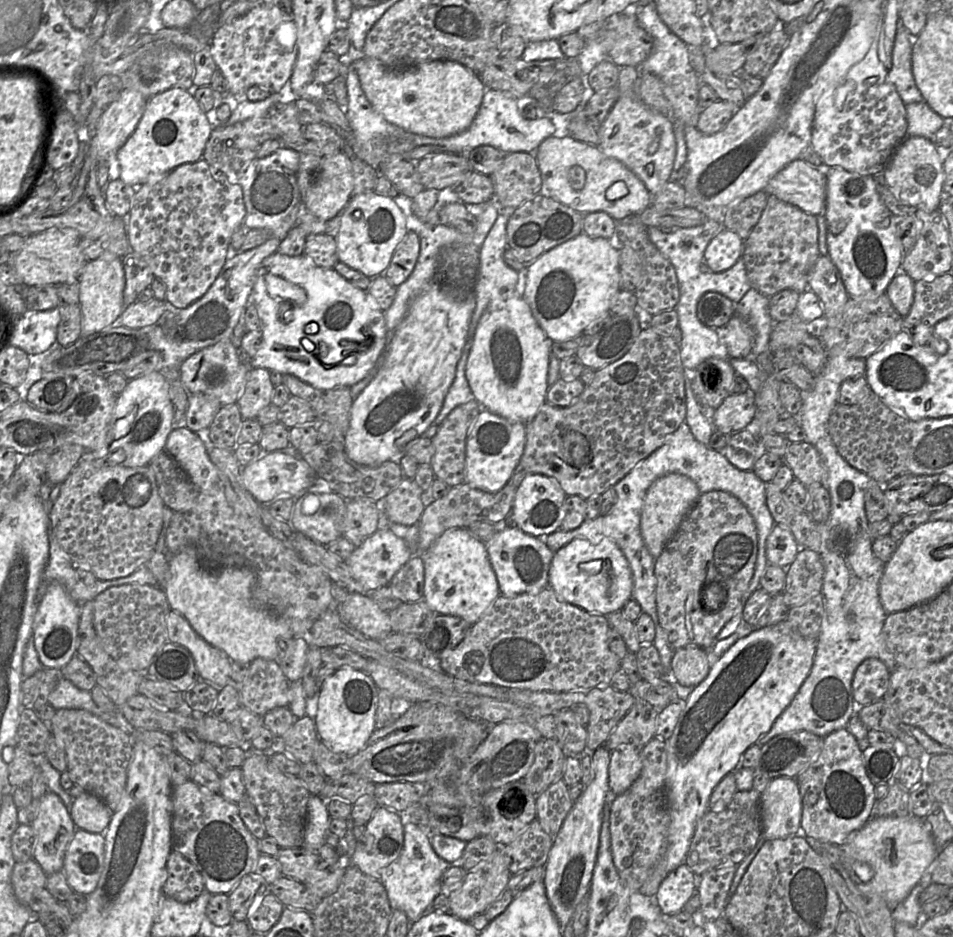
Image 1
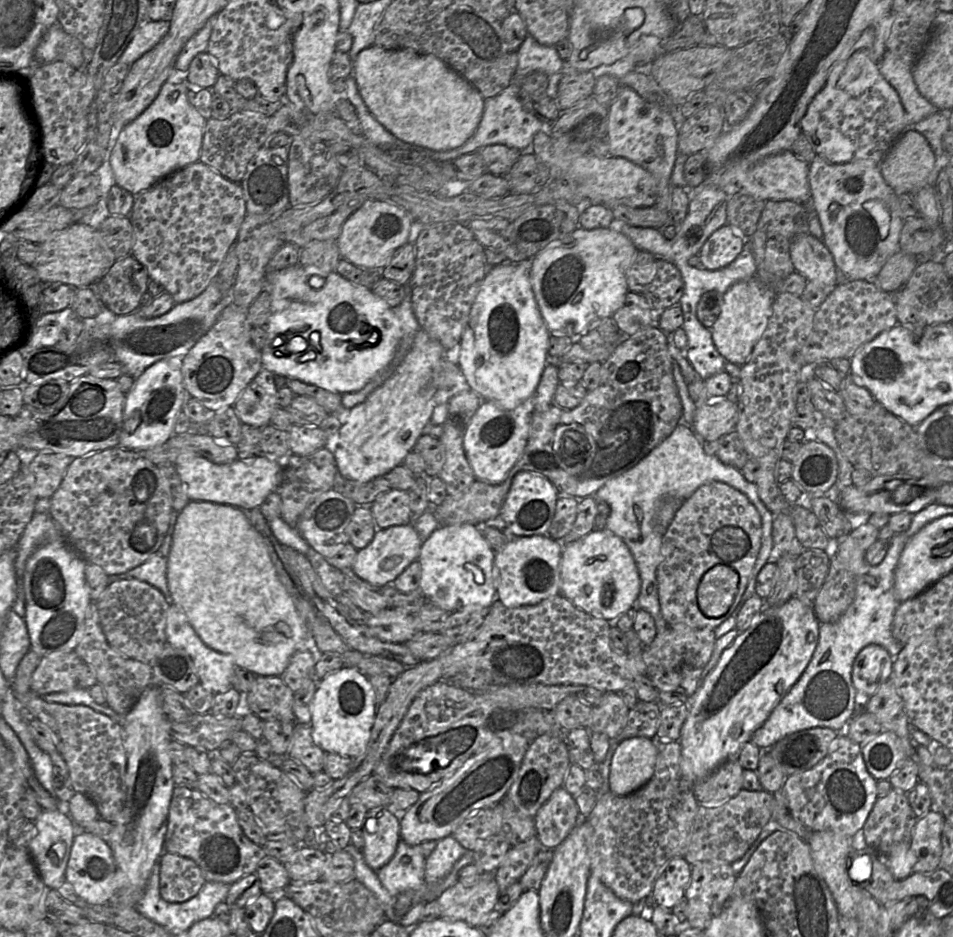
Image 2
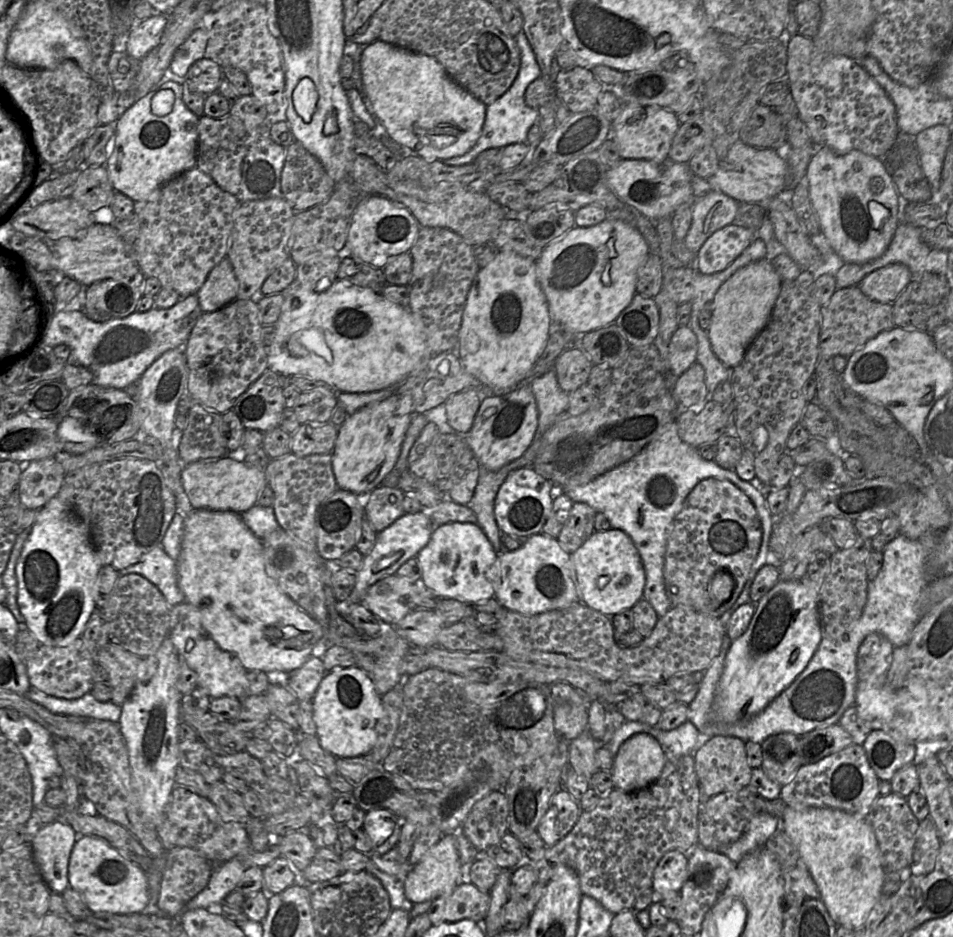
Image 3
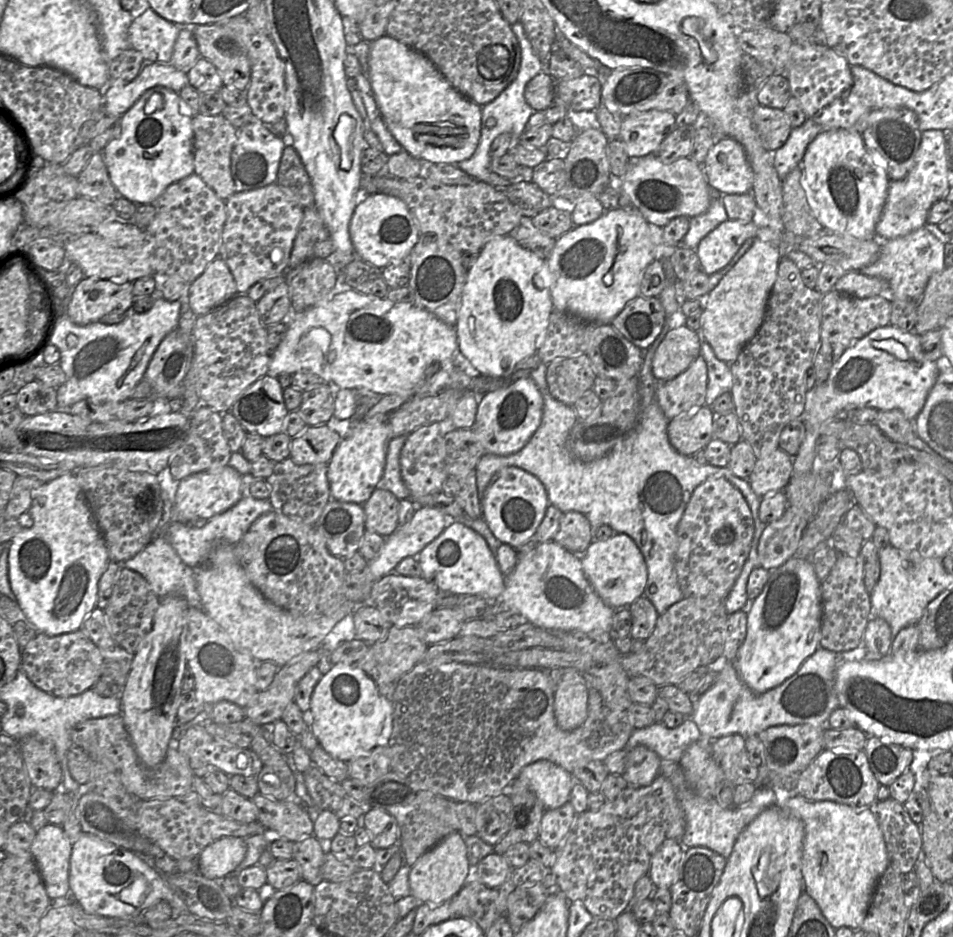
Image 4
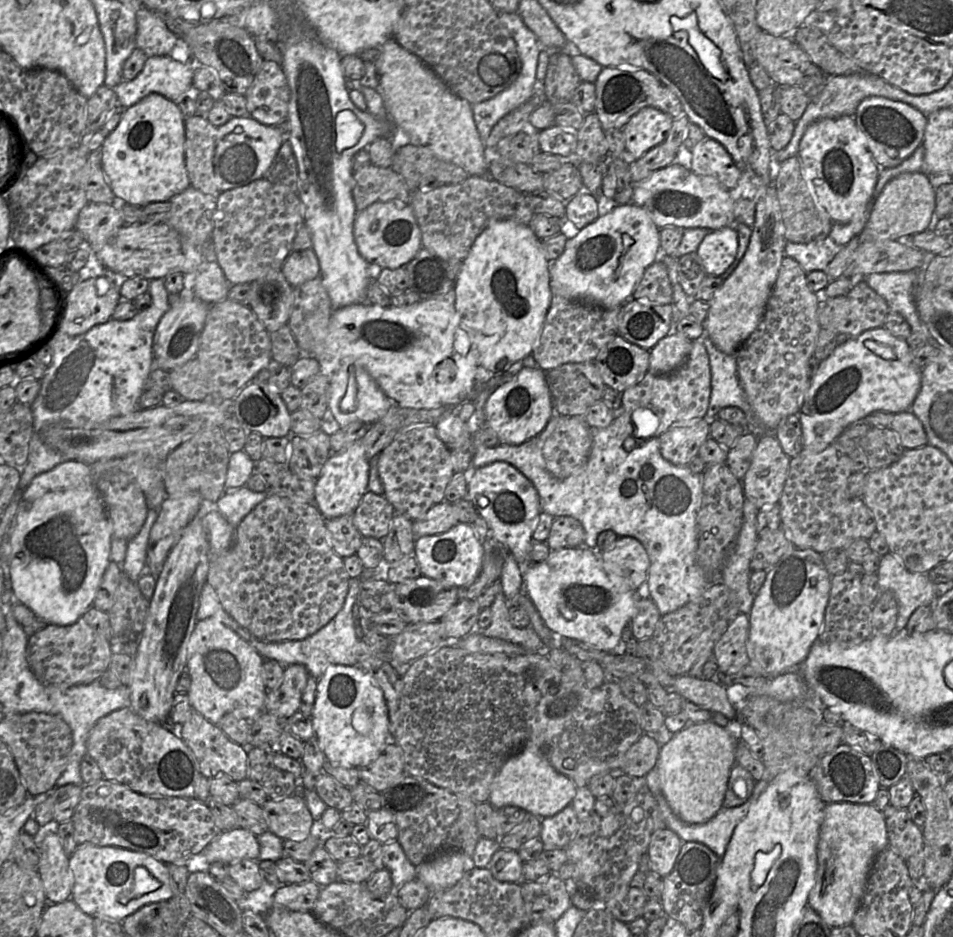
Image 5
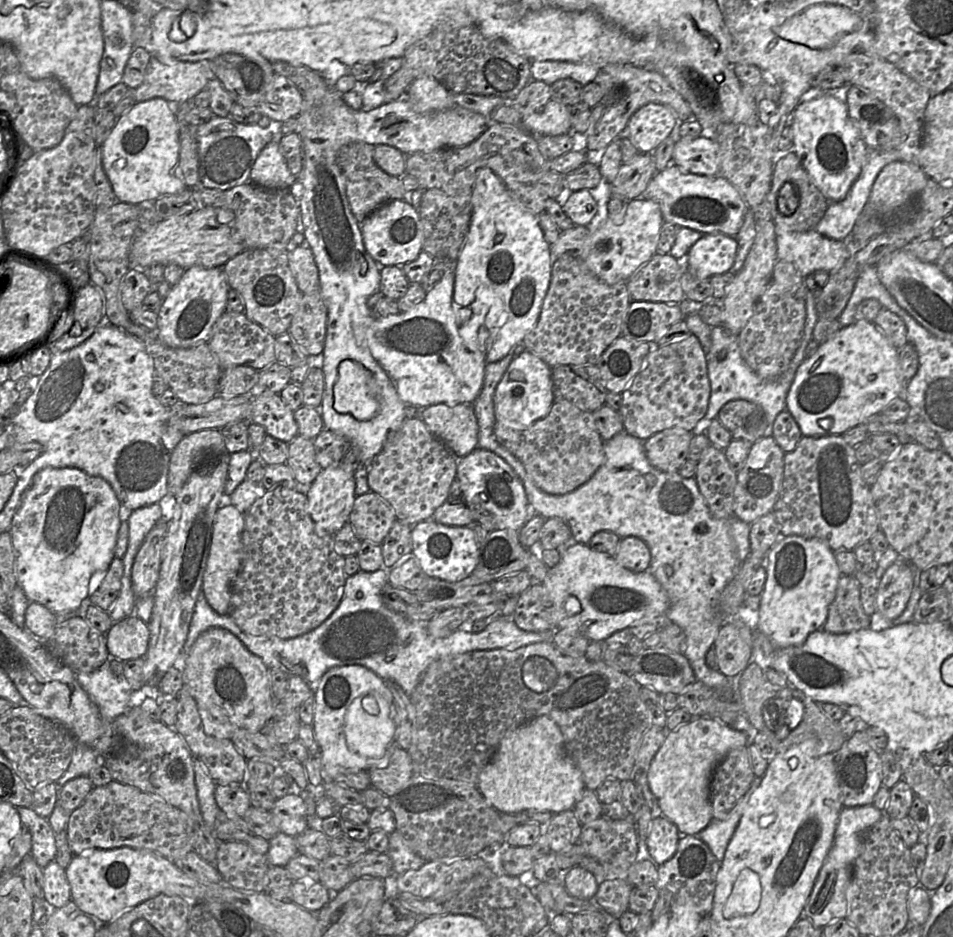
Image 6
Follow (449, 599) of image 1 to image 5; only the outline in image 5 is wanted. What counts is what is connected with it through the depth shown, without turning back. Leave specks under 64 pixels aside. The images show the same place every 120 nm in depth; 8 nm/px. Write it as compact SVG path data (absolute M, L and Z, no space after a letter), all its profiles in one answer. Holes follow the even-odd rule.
M461 522L445 533L423 536L415 542L415 557L421 576L458 588L467 588L476 581L482 568L483 553L483 543L474 529Z

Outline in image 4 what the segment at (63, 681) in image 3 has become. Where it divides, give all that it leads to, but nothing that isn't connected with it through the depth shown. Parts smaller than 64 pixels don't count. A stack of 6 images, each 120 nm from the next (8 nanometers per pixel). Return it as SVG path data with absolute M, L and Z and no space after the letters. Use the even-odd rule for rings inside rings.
M83 628L57 636L37 635L22 649L21 667L40 690L57 697L71 697L91 689L101 678L104 659Z

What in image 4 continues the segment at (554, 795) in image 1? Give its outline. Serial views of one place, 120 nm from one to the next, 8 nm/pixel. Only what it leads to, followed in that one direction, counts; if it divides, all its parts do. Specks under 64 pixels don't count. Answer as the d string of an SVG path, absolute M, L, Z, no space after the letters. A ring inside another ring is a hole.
M570 801L555 809L546 809L541 819L539 840L555 850L569 835L577 813Z

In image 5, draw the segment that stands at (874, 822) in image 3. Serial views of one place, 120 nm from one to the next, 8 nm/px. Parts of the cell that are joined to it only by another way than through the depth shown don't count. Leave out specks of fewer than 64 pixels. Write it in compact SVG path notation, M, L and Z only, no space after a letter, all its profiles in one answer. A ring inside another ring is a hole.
M890 803L882 810L885 818L889 846L906 862L923 849L922 828L911 819L907 809Z

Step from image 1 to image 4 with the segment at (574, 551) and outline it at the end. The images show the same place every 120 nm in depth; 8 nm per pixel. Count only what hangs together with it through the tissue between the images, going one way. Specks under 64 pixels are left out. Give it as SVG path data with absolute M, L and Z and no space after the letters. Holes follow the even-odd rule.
M618 533L606 540L593 540L584 554L580 555L585 577L598 596L614 609L626 608L643 596L647 582L645 559L627 534Z

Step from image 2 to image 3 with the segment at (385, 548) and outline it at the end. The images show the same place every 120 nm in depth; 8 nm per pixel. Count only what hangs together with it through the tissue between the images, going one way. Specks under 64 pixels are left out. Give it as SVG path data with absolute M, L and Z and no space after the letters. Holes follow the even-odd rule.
M420 511L415 514L404 514L388 528L377 534L372 550L364 556L363 564L357 571L357 581L350 596L345 600L351 604L362 603L368 590L377 581L396 575L398 569L411 558L416 558L418 553L427 546L435 528L429 511Z

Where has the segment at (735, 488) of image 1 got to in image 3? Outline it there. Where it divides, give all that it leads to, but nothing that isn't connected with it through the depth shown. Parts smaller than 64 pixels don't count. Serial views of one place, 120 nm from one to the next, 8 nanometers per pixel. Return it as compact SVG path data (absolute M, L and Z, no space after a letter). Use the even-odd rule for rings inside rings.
M672 421L661 428L661 433L651 442L649 442L641 452L639 452L636 456L627 462L616 466L615 468L598 476L585 485L564 489L557 488L557 490L555 489L553 496L555 496L557 491L561 491L567 495L574 503L578 502L588 504L596 512L601 512L607 517L612 529L622 530L630 537L639 552L645 571L646 582L644 586L643 599L650 603L658 617L662 617L672 607L665 588L663 569L668 538L673 520L683 508L683 503L692 489L700 481L707 478L728 480L741 491L743 491L753 503L757 511L762 529L761 545L755 561L751 566L750 573L743 587L743 590L733 606L724 612L719 618L723 627L726 628L734 611L737 610L741 605L750 601L751 585L757 572L765 564L774 564L774 561L769 558L769 539L772 531L773 517L768 510L765 498L766 492L763 489L761 489L755 482L746 482L740 479L734 470L724 469L720 467L714 460L708 461L703 459L700 456L697 448L687 444L680 438L676 421Z

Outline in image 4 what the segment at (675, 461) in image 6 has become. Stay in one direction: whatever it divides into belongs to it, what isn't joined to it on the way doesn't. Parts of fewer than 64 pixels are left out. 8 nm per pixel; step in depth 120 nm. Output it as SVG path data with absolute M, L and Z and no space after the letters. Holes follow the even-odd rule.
M704 405L692 413L673 418L667 427L671 446L684 456L692 456L705 449L714 439L715 417L712 408Z

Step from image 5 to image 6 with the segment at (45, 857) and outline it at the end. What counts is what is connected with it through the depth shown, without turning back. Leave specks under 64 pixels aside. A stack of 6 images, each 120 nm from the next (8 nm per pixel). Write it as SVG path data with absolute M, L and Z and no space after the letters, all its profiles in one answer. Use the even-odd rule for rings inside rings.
M55 860L43 868L43 895L51 909L71 901L71 889L63 869Z

